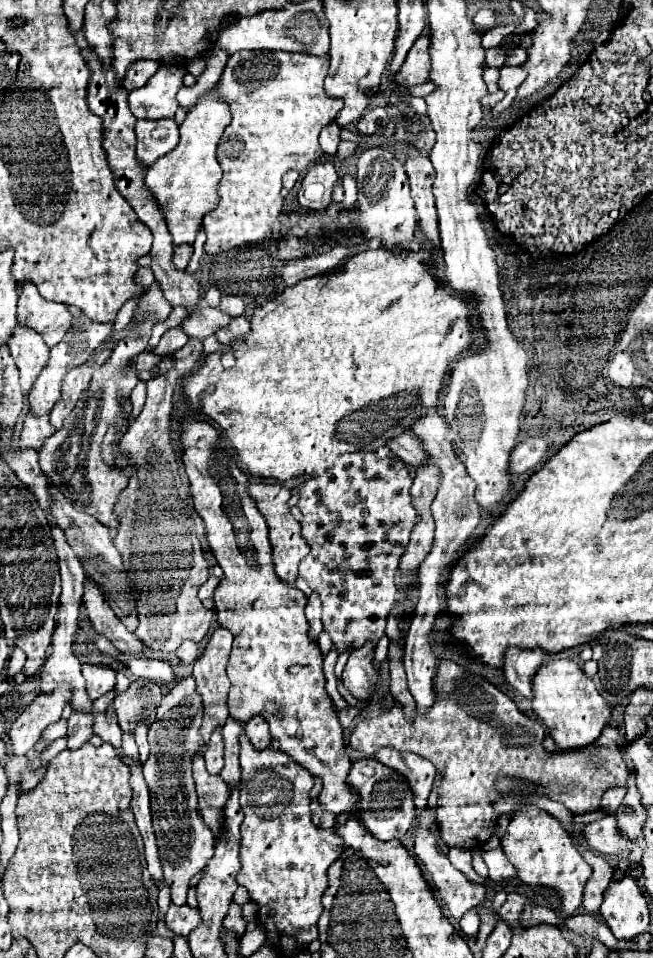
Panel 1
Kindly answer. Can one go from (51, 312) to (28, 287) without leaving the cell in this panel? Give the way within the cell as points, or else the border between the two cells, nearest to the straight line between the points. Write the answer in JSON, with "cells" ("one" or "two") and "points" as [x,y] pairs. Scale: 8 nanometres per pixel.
{"cells":"one","points":[[50,312]]}

